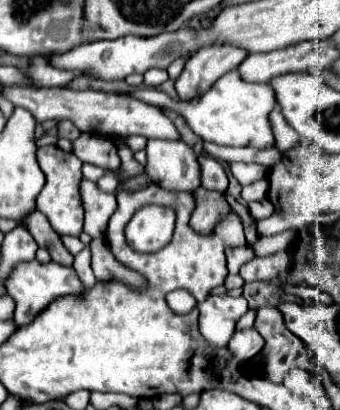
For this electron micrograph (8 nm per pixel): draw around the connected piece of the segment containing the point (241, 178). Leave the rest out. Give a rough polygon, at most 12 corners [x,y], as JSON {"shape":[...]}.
{"shape":[[229,163],[235,179],[245,185],[269,175],[259,163]]}

